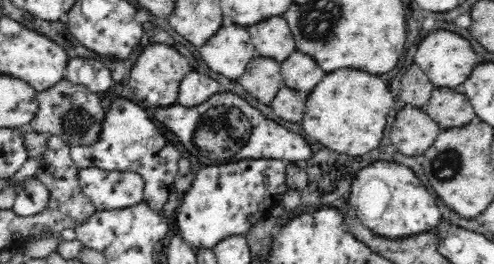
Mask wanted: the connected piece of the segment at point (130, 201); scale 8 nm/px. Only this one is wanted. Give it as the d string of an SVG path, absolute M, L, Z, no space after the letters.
M88 167L78 171L78 178L82 192L97 211L142 203L144 179L138 173Z

